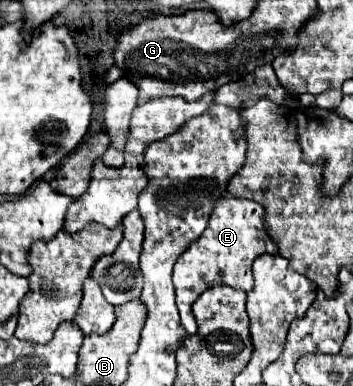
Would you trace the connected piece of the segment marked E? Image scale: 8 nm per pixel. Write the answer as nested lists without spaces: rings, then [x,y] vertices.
[[[223,196],[209,218],[209,224],[199,240],[195,240],[185,254],[175,264],[173,272],[173,284],[177,294],[177,308],[181,314],[181,324],[185,326],[187,334],[197,332],[195,316],[191,314],[191,306],[203,290],[215,286],[215,284],[227,284],[233,288],[241,288],[243,292],[253,290],[253,272],[251,264],[257,256],[265,252],[277,252],[275,242],[267,234],[265,228],[265,210],[255,200],[235,198],[235,196]]]

